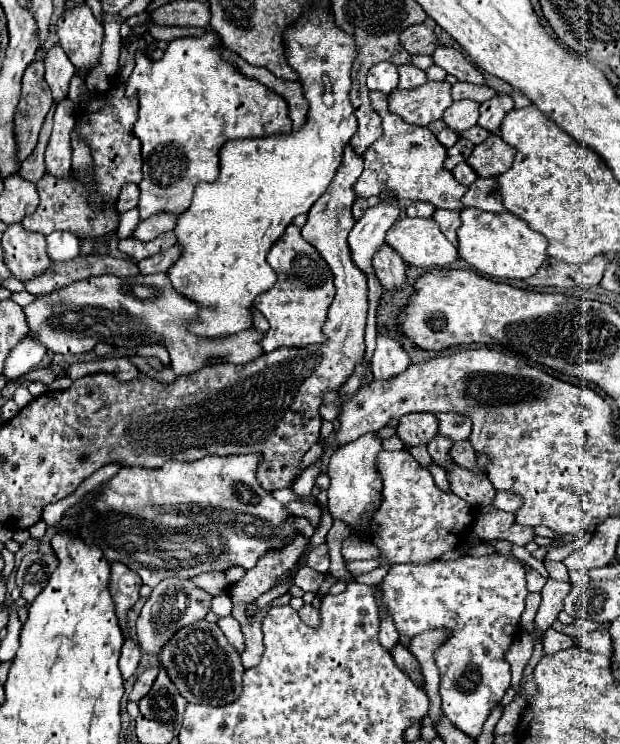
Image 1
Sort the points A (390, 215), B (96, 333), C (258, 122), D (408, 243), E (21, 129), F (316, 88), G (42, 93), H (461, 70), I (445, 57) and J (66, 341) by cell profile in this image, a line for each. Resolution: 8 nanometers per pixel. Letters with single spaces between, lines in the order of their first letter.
A
B J
C
D
E G
F
H I

